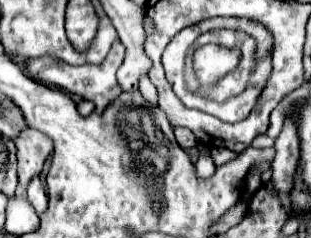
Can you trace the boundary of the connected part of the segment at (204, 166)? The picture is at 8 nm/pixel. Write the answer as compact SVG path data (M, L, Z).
M209 153L205 157L199 157L197 159L195 173L197 173L199 179L207 179L207 177L213 177L215 175L215 165L213 165L213 159L211 159Z

